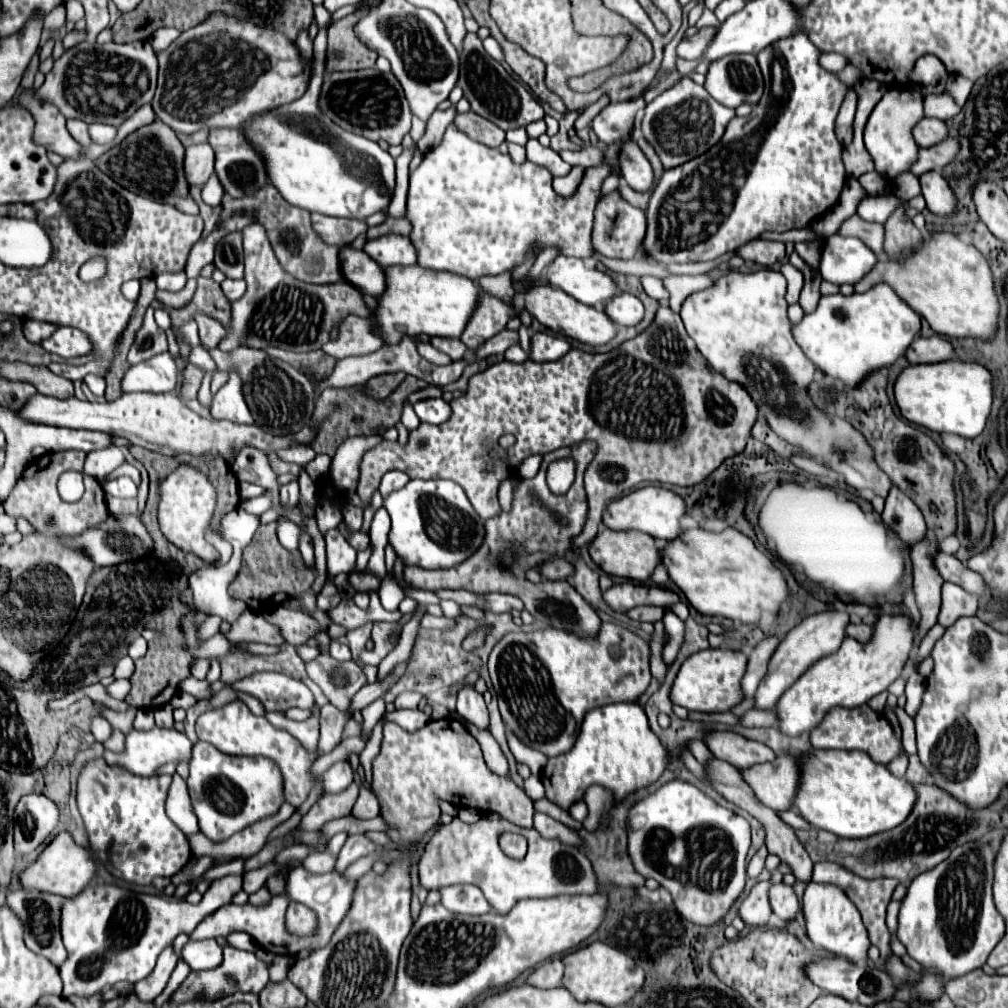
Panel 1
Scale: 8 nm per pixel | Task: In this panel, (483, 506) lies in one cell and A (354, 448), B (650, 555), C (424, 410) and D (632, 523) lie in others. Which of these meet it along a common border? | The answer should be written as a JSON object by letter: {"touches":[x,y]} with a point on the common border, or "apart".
{"A":{"touches":[361,462]},"B":{"touches":[597,532]},"C":{"touches":[444,421]},"D":{"touches":[630,493]}}

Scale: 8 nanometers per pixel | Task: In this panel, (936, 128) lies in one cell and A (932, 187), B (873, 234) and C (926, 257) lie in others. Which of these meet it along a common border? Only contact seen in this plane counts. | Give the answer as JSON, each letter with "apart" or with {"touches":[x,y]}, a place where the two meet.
{"A":"apart","B":"apart","C":"apart"}

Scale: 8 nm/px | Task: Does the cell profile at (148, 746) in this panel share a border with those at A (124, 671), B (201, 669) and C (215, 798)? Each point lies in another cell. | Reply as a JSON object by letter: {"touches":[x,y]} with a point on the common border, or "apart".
{"A":"apart","B":"apart","C":{"touches":[190,753]}}

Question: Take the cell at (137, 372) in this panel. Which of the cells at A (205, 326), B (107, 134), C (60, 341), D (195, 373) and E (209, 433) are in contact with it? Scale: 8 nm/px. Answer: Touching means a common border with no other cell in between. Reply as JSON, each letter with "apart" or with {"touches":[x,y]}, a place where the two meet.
{"A":"apart","B":"apart","C":"apart","D":{"touches":[178,380]},"E":{"touches":[149,392]}}

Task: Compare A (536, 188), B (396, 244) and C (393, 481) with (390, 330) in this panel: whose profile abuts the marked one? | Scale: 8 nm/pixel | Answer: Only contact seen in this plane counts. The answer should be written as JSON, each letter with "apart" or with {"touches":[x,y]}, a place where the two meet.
{"A":{"touches":[447,272]},"B":{"touches":[400,265]},"C":"apart"}

